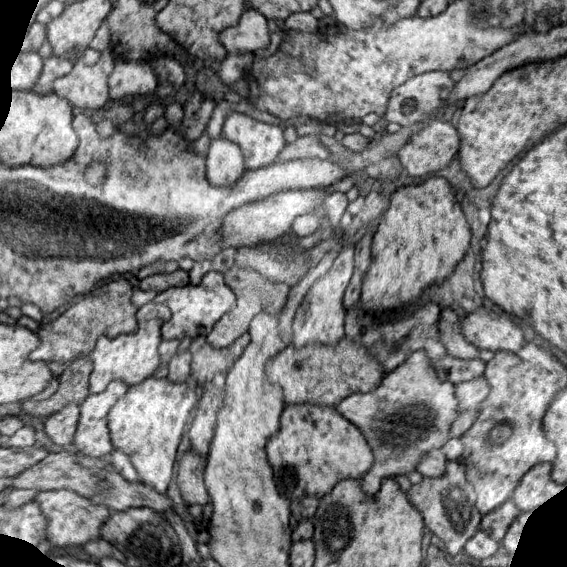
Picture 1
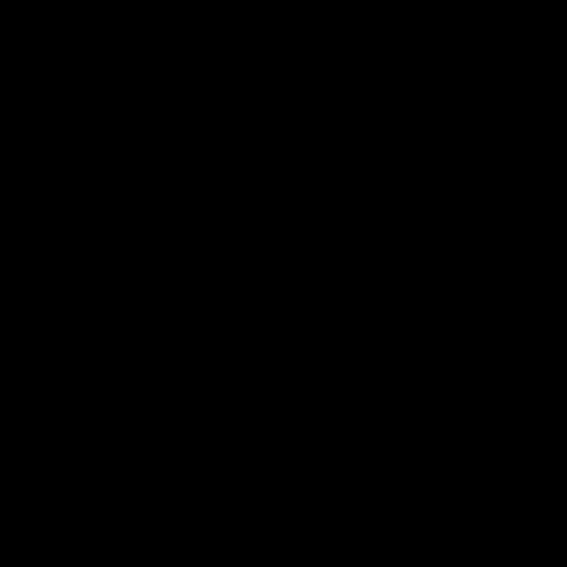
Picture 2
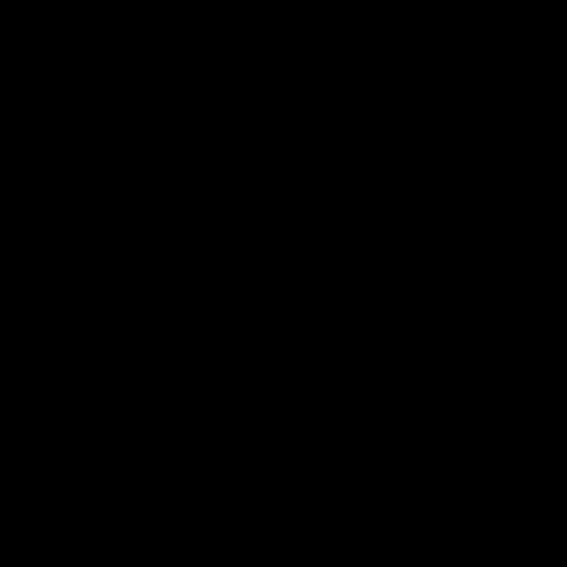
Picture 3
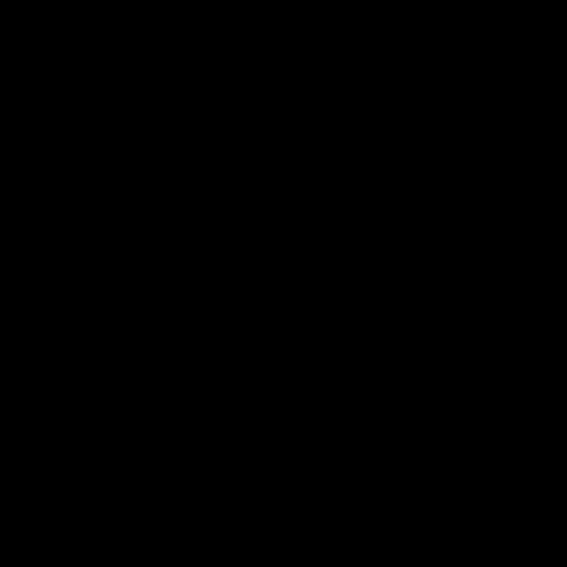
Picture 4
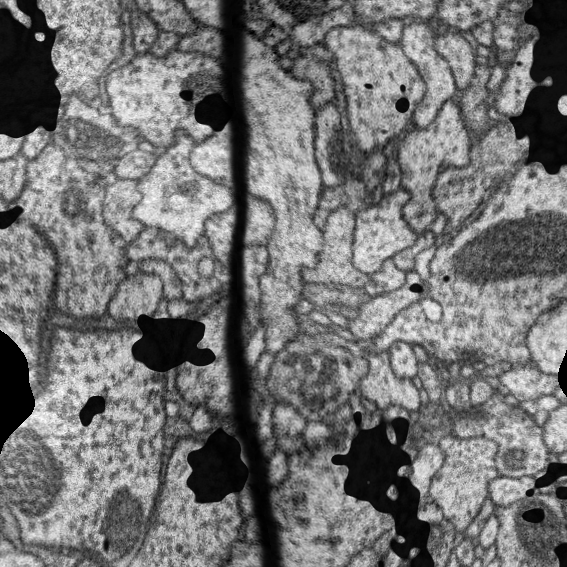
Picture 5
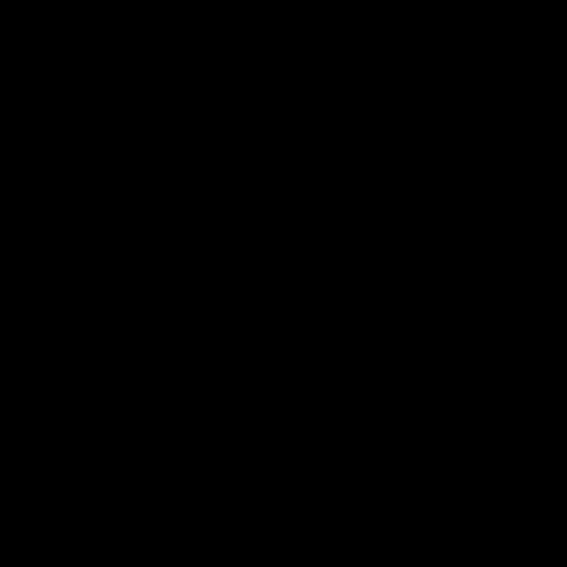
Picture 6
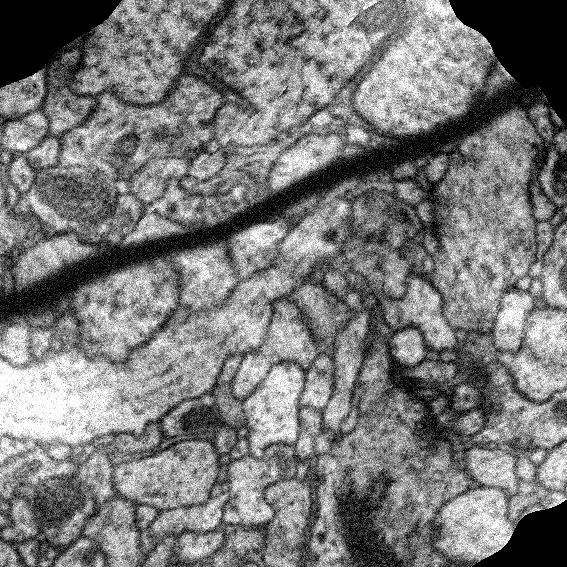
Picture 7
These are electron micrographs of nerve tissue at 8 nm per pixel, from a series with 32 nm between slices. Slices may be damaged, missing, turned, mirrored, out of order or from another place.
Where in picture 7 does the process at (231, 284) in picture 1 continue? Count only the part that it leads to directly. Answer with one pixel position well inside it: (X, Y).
(288, 335)

